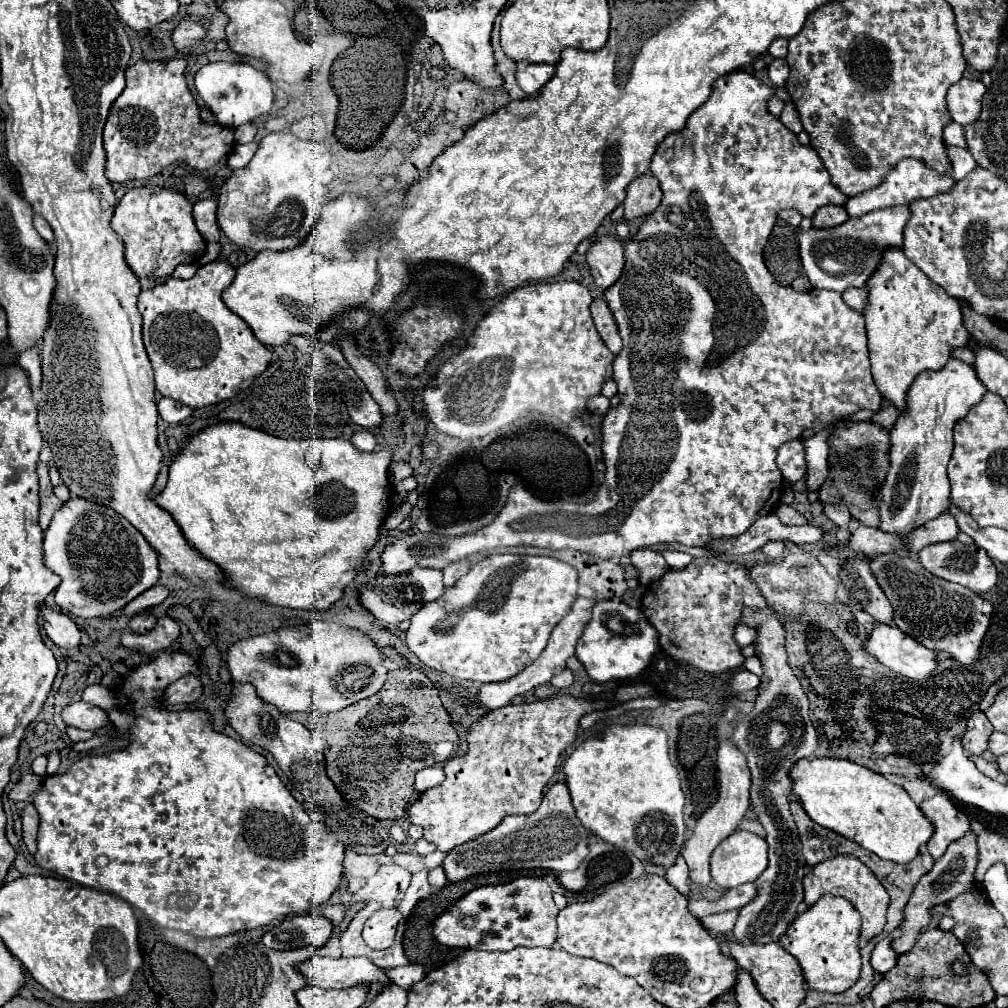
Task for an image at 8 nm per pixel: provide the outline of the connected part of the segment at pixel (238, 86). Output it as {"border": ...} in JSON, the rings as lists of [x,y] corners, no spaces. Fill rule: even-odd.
{"border":[[[244,62],[206,64],[196,72],[194,86],[196,86],[198,96],[216,116],[216,120],[228,128],[238,128],[240,124],[252,122],[258,116],[266,116],[272,110],[274,94],[272,94],[270,78],[264,72]]]}

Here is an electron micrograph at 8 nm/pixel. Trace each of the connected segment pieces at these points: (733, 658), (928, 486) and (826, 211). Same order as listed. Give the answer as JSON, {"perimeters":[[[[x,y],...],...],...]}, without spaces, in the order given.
{"perimeters":[[[[720,556],[694,558],[682,572],[668,570],[656,584],[646,588],[642,598],[642,612],[658,630],[662,650],[680,662],[712,674],[734,670],[744,664],[744,656],[732,636],[744,606],[764,608],[766,600],[758,586],[752,584],[744,566]]],[[[950,360],[942,370],[922,372],[908,390],[908,412],[900,414],[890,430],[890,468],[878,494],[878,530],[908,536],[914,528],[938,518],[950,508],[950,482],[946,466],[954,448],[952,428],[982,400],[986,388],[972,366]]],[[[822,206],[820,210],[816,210],[816,214],[812,218],[812,224],[816,228],[830,228],[830,226],[846,222],[848,218],[850,216],[844,210],[844,206]]]]}

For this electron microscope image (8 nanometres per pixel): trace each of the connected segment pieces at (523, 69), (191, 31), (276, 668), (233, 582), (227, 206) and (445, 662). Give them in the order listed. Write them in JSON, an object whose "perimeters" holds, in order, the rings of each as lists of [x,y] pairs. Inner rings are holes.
{"perimeters":[[[[522,64],[516,72],[516,80],[528,96],[536,96],[542,86],[554,76],[554,72],[556,68],[552,64]]],[[[186,18],[186,20],[182,20],[182,22],[174,28],[174,32],[172,32],[172,42],[174,42],[174,48],[178,48],[178,52],[180,52],[180,50],[184,50],[184,48],[188,48],[188,46],[194,46],[196,42],[204,40],[204,36],[206,36],[204,24],[196,22],[196,20],[192,20],[192,18]]],[[[314,622],[234,642],[228,646],[226,666],[232,682],[252,684],[262,702],[276,706],[280,712],[338,712],[382,688],[388,672],[382,660],[382,652],[362,632]]],[[[224,422],[224,424],[216,424],[216,426],[202,430],[186,444],[186,448],[180,450],[180,454],[170,464],[168,484],[156,496],[156,502],[158,502],[158,506],[162,506],[166,512],[170,512],[174,516],[174,520],[182,528],[186,540],[198,552],[202,552],[206,558],[210,558],[224,570],[224,574],[228,578],[226,580],[228,586],[238,588],[242,594],[260,596],[268,604],[276,604],[276,606],[326,610],[328,606],[332,606],[336,600],[342,598],[344,588],[354,580],[368,550],[376,544],[380,526],[384,524],[384,520],[390,512],[390,494],[392,494],[392,484],[390,484],[390,476],[388,476],[390,460],[392,460],[392,452],[386,448],[364,454],[364,452],[356,450],[352,446],[352,442],[342,440],[342,438],[283,439],[264,434],[264,432],[248,428],[248,426],[242,426],[240,422]]],[[[270,132],[262,138],[256,156],[240,170],[234,170],[228,182],[222,184],[218,196],[216,220],[220,230],[238,246],[250,250],[288,250],[298,246],[314,228],[320,204],[326,198],[326,186],[320,174],[330,166],[330,150],[322,142],[296,138],[290,132]]],[[[492,554],[480,560],[444,594],[424,604],[406,630],[408,648],[428,666],[456,678],[472,682],[502,682],[530,666],[544,650],[554,626],[568,614],[578,596],[576,570],[548,556],[520,556],[520,554]]]]}

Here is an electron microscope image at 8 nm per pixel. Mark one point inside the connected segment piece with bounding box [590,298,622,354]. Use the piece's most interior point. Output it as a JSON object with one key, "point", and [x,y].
{"point":[605,324]}

